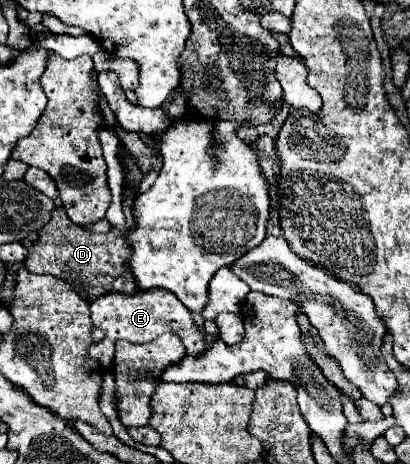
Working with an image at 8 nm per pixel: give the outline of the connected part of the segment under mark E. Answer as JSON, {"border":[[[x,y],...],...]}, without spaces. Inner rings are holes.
{"border":[[[151,289],[151,293],[133,293],[133,295],[109,293],[109,297],[99,297],[99,301],[91,303],[91,321],[95,327],[105,331],[105,339],[89,347],[89,357],[99,361],[103,367],[111,367],[115,339],[127,339],[131,343],[147,343],[171,331],[183,341],[187,355],[191,357],[199,357],[205,349],[209,349],[205,333],[193,321],[191,311],[185,305],[179,305],[179,301],[175,301],[175,295],[165,289]]]}

